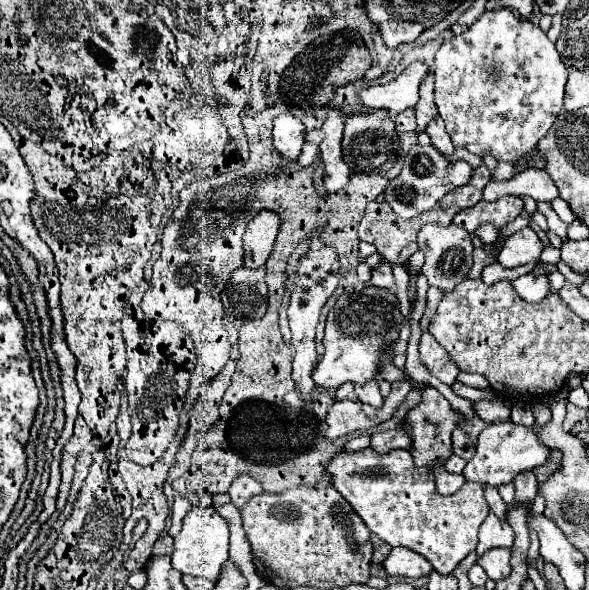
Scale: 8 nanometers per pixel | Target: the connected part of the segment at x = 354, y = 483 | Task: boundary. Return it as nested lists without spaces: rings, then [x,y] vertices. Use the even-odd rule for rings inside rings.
[[[372,449],[338,453],[326,469],[334,475],[332,485],[374,535],[392,547],[408,547],[424,555],[438,573],[452,573],[454,567],[476,549],[478,527],[490,513],[480,483],[464,483],[454,495],[442,497],[434,489],[432,473],[426,467],[416,469],[412,455],[406,449],[396,449],[386,455],[378,455]],[[370,459],[380,459],[376,469],[366,467],[370,465]]]

